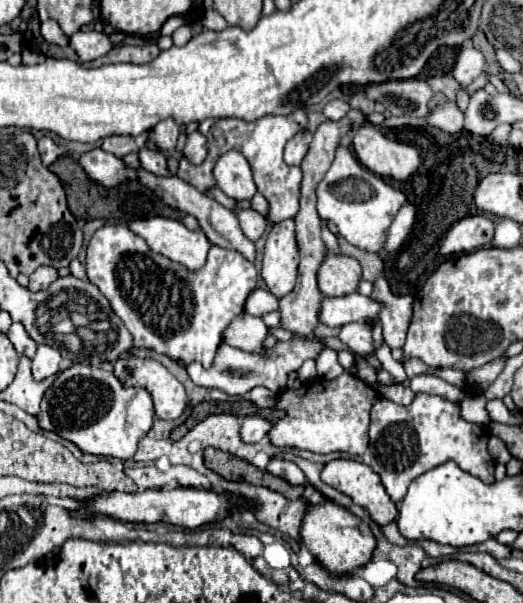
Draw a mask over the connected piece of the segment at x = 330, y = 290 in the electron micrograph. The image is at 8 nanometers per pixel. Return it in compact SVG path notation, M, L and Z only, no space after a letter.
M329 252L319 268L317 282L325 296L341 298L353 294L361 282L361 264L351 256Z

